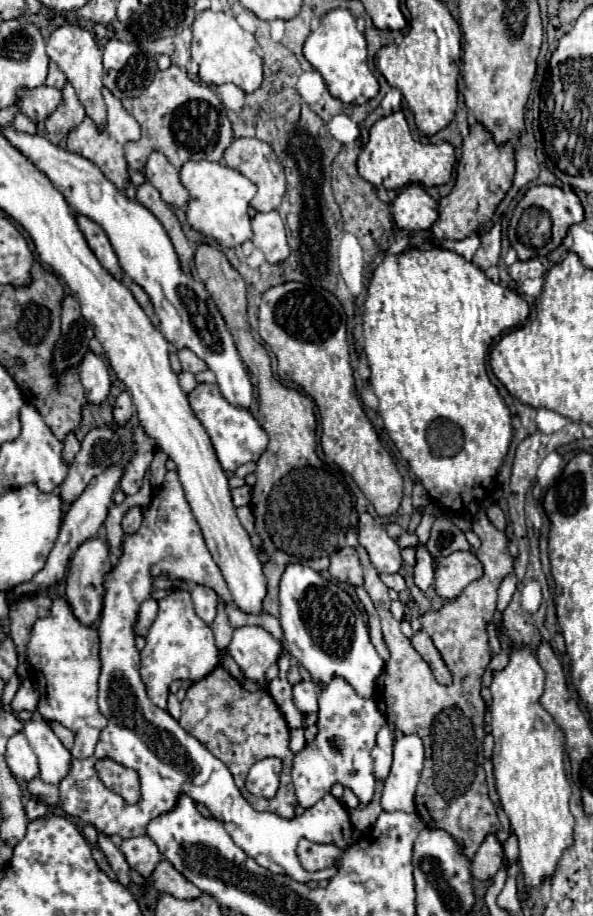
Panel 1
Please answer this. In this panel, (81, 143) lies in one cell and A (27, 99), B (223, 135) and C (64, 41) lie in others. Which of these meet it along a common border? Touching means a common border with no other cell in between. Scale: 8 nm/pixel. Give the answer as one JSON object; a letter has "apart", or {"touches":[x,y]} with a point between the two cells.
{"A":"apart","B":{"touches":[131,140]},"C":{"touches":[106,111]}}

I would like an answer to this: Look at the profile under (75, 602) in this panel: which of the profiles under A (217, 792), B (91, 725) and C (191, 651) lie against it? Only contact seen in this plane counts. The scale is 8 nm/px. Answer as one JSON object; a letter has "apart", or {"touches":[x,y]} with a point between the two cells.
{"A":{"touches":[103,594]},"B":{"touches":[75,616]},"C":"apart"}

